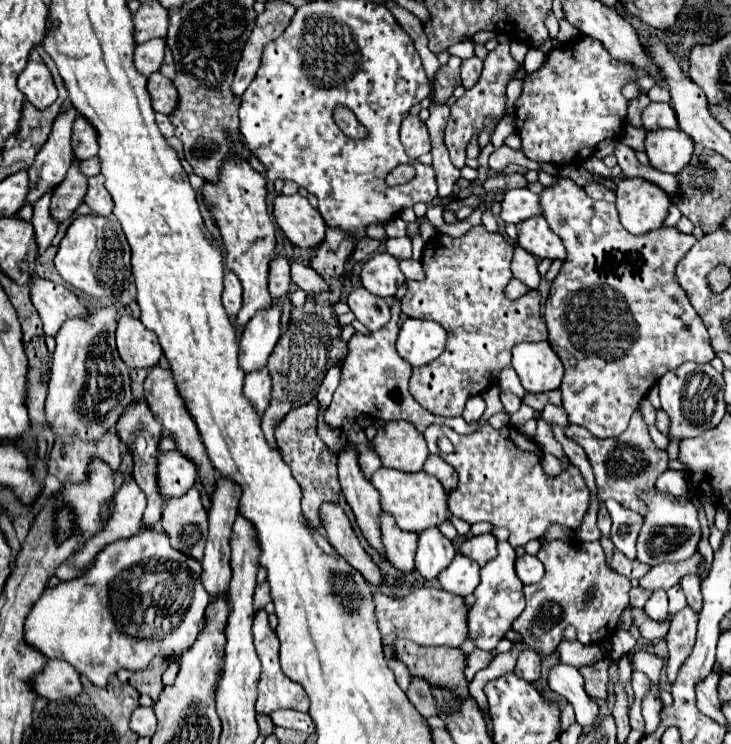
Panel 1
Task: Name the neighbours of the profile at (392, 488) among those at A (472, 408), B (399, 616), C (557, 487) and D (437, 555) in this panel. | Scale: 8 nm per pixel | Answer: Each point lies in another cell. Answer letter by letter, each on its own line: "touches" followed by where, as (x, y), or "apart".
A: apart
B: apart
C: touches (447, 500)
D: touches (428, 527)

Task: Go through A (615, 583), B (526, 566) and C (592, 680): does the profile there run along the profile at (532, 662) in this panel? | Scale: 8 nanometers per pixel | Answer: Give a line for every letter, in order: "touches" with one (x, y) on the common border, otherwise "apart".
A: touches (535, 650)
B: apart
C: apart

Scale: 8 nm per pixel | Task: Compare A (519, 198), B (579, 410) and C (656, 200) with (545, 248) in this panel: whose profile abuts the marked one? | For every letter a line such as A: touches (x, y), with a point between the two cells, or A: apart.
A: touches (528, 218)
B: touches (556, 234)
C: apart

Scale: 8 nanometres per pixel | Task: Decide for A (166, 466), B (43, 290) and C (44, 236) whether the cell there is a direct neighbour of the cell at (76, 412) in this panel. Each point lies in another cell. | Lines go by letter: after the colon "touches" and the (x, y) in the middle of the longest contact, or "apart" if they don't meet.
A: apart
B: touches (70, 319)
C: apart

